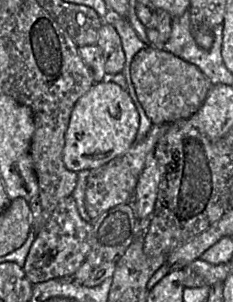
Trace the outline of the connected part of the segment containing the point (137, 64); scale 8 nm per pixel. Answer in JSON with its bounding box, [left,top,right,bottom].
[130,44,213,124]

